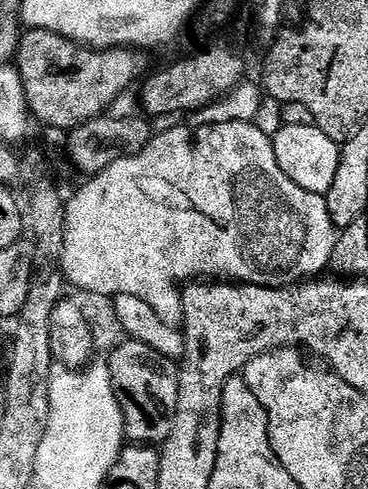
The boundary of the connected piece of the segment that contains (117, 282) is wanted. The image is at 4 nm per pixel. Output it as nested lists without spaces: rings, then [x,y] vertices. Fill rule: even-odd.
[[[254,122],[247,123],[231,123],[231,124],[219,124],[219,125],[205,125],[204,127],[192,127],[190,125],[184,125],[184,127],[171,127],[168,131],[163,131],[156,134],[149,140],[148,144],[135,156],[125,156],[124,159],[118,159],[115,163],[108,165],[104,171],[98,175],[92,175],[86,180],[87,184],[76,193],[72,199],[66,200],[65,206],[67,209],[67,216],[65,217],[65,241],[63,242],[63,277],[68,284],[79,283],[79,291],[87,292],[89,294],[103,294],[116,296],[119,294],[129,294],[132,297],[139,297],[142,301],[145,301],[146,305],[149,305],[150,309],[153,309],[153,313],[165,323],[172,325],[179,325],[183,322],[183,297],[181,294],[181,288],[192,281],[230,281],[233,283],[251,283],[254,287],[285,287],[292,283],[300,281],[306,281],[312,277],[319,277],[324,274],[330,268],[331,258],[333,257],[333,246],[331,245],[331,231],[336,228],[333,225],[333,221],[327,223],[329,218],[329,209],[323,211],[323,206],[327,204],[326,199],[319,203],[319,197],[317,199],[311,199],[311,192],[307,192],[303,195],[305,189],[301,188],[299,191],[295,191],[295,183],[286,175],[278,165],[277,157],[274,155],[274,145],[272,143],[272,136],[263,132],[261,128],[255,127]],[[147,211],[167,211],[167,215],[150,215]]]

